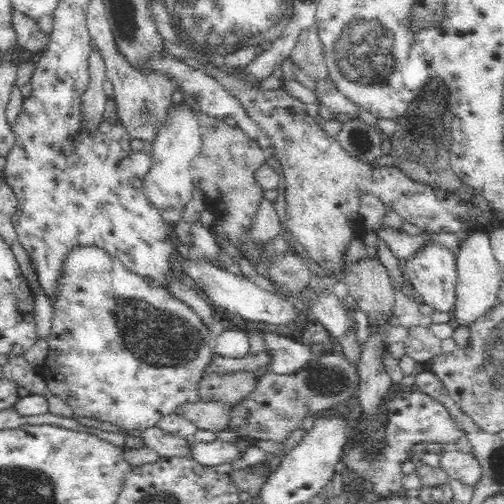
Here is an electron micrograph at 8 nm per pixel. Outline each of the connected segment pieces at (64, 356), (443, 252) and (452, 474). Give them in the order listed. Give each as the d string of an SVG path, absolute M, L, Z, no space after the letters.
M80 245L72 248L71 252L65 258L58 272L57 279L54 280L54 302L53 302L53 320L50 336L48 336L48 352L46 361L39 370L40 375L47 383L47 387L52 394L60 397L67 403L75 414L75 418L96 418L100 422L110 422L114 426L120 426L124 430L146 430L156 425L161 416L166 416L173 412L178 406L185 403L196 403L198 401L197 385L205 372L208 363L214 356L213 335L202 323L197 313L190 308L190 305L184 300L173 296L168 288L156 287L142 276L128 271L126 265L120 258L112 256L103 248L97 246Z
M428 243L422 250L419 250L412 258L405 260L405 277L416 296L424 299L424 304L431 307L434 312L452 312L456 306L457 271L455 255L448 248L438 243Z
M446 445L445 451L439 455L439 464L450 479L458 480L468 487L474 488L483 478L483 469L472 453L463 453L455 445Z

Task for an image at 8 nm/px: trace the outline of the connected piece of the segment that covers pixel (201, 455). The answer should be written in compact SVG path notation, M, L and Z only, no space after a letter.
M194 438L188 440L188 456L204 466L233 463L239 460L244 452L239 452L235 443L215 439L213 442L198 442Z

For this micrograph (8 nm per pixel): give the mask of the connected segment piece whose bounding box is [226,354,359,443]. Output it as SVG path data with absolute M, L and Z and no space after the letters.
M327 354L320 357L313 356L310 363L294 375L278 374L268 370L258 377L255 392L248 396L242 404L231 408L226 428L236 432L241 437L248 437L258 440L272 440L272 442L282 443L288 435L298 428L298 424L303 422L307 416L318 416L332 412L335 407L346 404L350 398L356 396L358 392L359 378L356 367L345 355Z

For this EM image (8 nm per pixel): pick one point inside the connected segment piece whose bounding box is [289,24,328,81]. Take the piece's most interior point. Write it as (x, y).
(306, 55)

